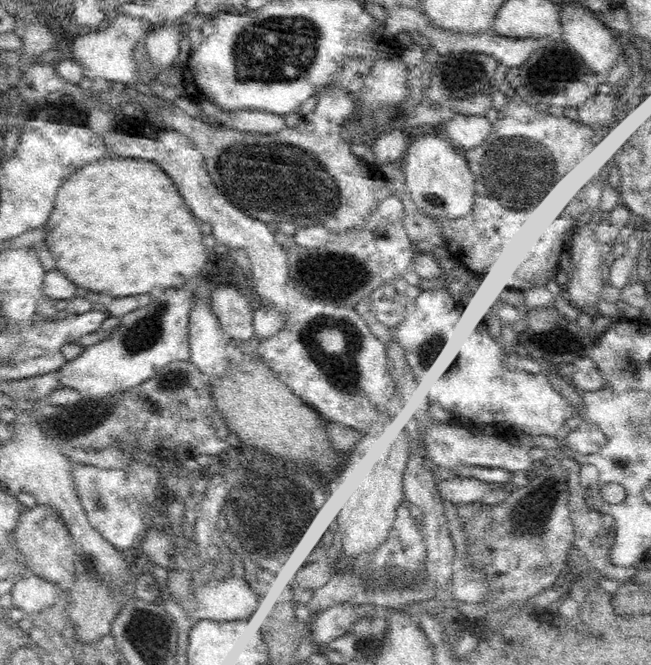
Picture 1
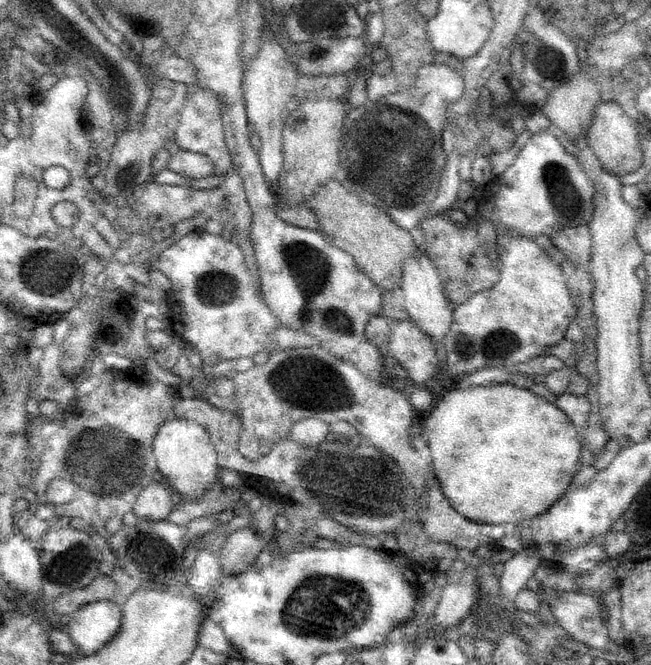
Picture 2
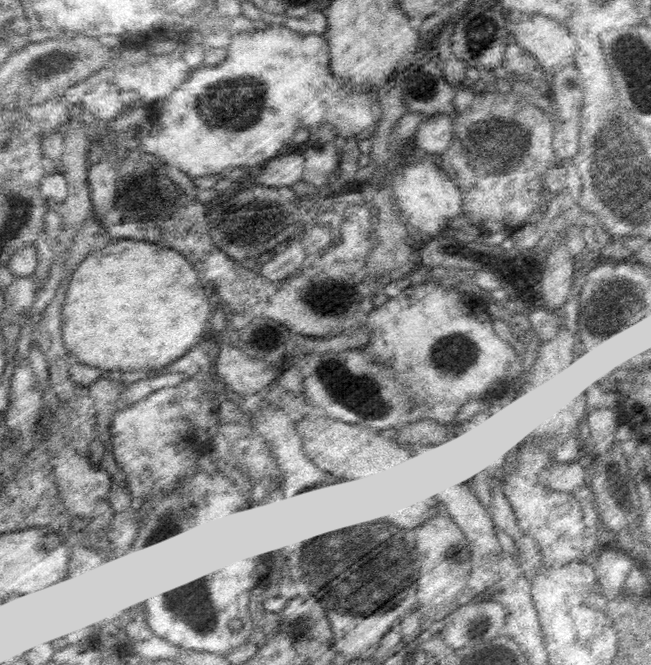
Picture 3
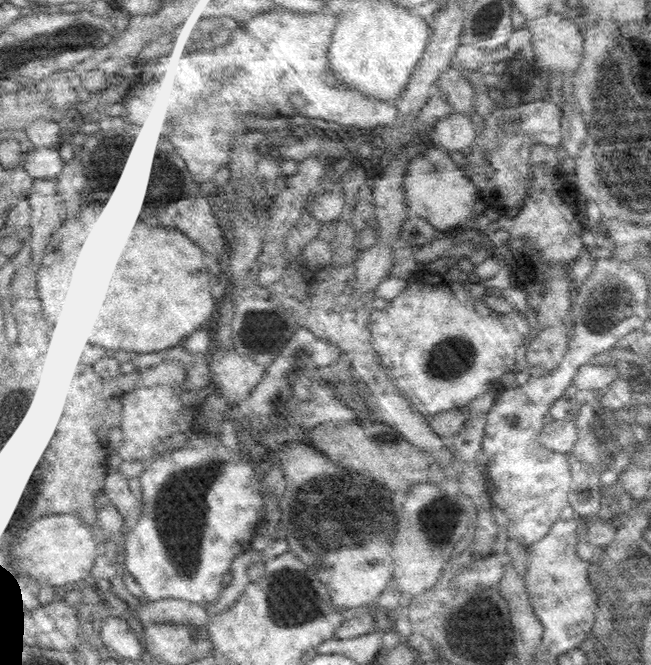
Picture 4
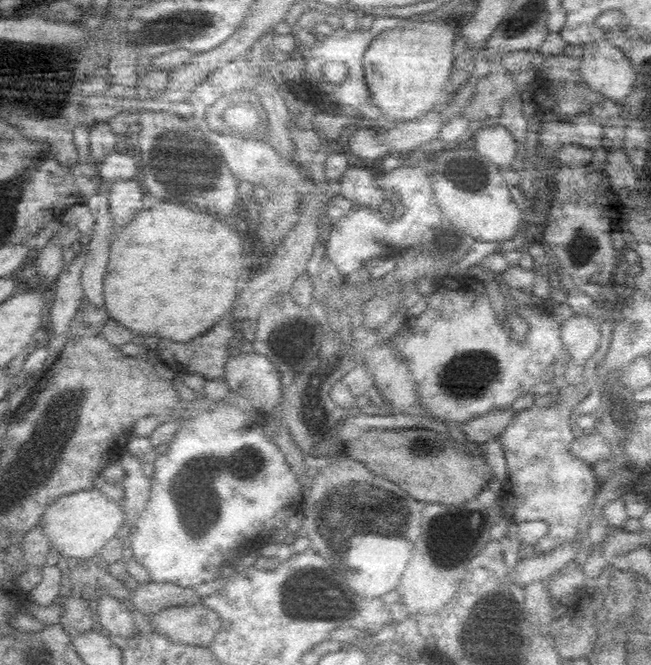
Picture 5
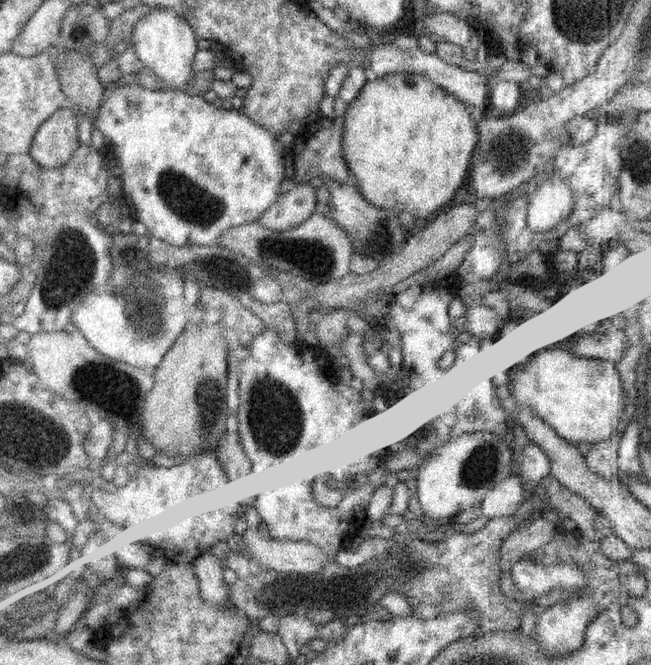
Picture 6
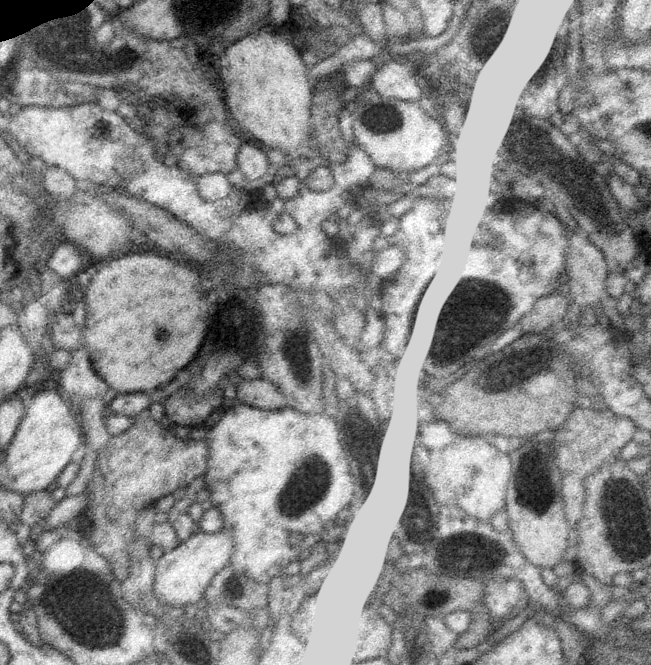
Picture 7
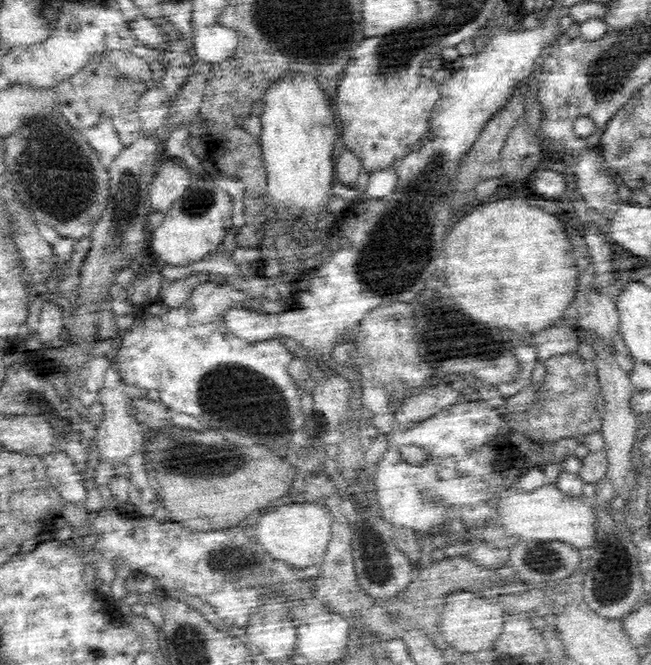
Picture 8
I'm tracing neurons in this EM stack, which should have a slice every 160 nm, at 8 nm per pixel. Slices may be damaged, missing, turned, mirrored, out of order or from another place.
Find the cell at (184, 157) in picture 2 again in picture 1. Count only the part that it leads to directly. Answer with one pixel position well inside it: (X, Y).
(458, 490)

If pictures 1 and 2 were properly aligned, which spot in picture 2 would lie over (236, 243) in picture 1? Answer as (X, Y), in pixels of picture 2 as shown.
(398, 426)

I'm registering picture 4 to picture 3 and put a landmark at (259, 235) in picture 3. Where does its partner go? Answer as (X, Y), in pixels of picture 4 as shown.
(261, 220)

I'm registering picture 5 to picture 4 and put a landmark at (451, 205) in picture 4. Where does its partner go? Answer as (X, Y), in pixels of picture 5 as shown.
(481, 209)

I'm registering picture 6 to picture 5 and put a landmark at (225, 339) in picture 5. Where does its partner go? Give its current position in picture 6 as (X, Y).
(334, 188)

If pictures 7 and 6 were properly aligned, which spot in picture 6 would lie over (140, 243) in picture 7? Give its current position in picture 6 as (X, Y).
(479, 179)

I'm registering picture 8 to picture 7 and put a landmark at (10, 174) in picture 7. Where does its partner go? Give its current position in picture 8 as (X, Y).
(563, 85)

